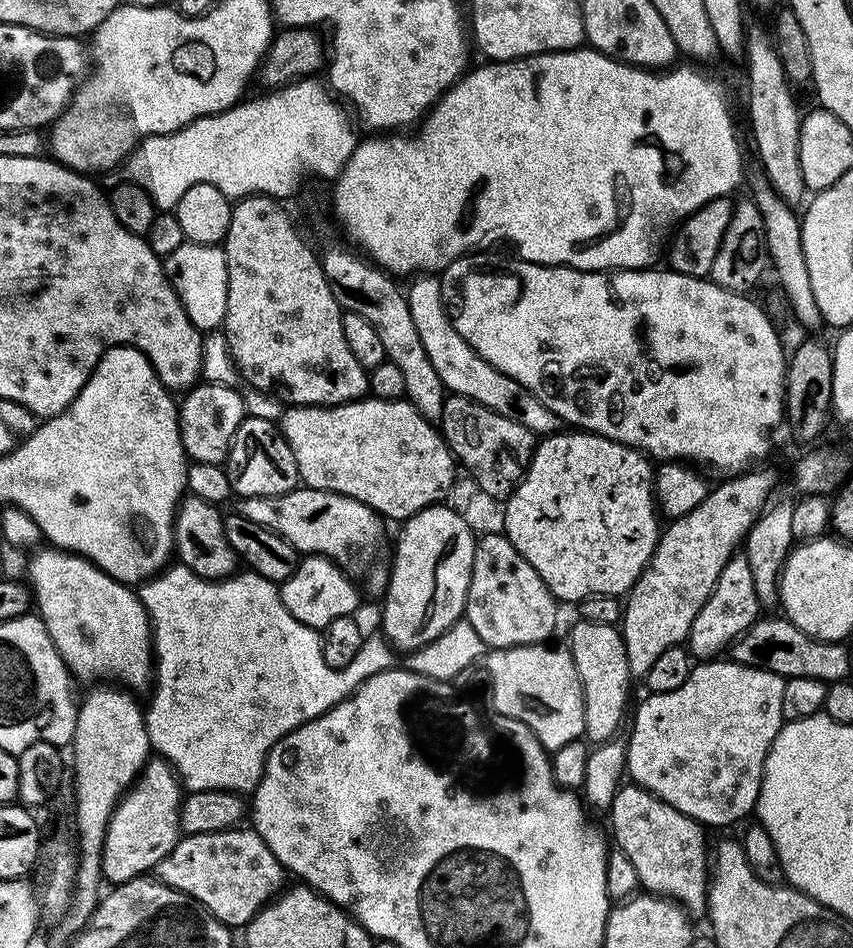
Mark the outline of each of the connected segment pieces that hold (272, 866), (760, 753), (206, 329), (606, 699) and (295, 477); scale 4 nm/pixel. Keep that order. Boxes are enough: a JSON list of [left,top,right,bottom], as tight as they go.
[[154,826,286,930],[626,658,786,828],[163,243,228,334],[570,620,634,745],[226,414,300,498]]

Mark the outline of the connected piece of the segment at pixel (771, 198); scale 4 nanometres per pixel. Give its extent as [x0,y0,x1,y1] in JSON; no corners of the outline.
[752,174,822,328]

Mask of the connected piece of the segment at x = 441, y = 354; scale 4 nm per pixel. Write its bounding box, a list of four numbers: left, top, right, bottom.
[406,274,561,438]

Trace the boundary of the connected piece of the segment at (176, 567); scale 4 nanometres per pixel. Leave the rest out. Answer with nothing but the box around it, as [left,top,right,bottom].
[138,562,394,793]

